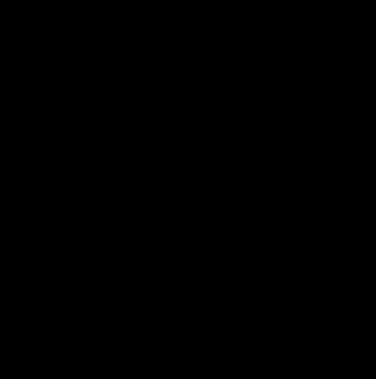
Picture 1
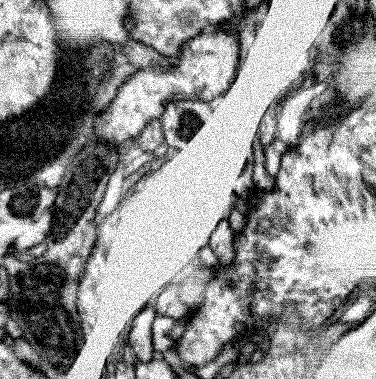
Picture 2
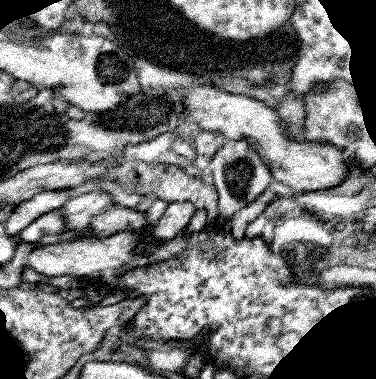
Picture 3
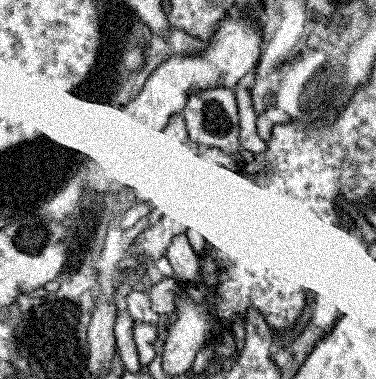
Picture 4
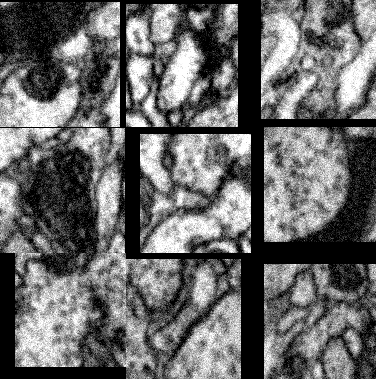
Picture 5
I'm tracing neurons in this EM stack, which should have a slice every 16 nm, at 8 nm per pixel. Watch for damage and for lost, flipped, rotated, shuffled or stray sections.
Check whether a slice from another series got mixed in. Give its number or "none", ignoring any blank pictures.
none

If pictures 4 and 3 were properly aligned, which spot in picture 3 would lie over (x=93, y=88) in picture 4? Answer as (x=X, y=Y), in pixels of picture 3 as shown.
(x=216, y=50)

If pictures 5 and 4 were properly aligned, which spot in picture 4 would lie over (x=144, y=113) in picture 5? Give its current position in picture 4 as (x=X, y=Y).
(x=150, y=377)

